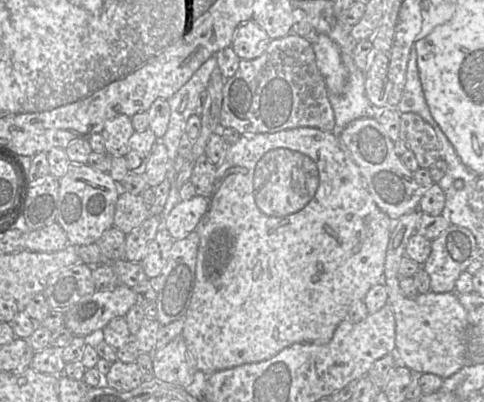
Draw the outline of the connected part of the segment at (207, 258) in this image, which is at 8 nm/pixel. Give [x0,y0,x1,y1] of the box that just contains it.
[181,127,393,376]

